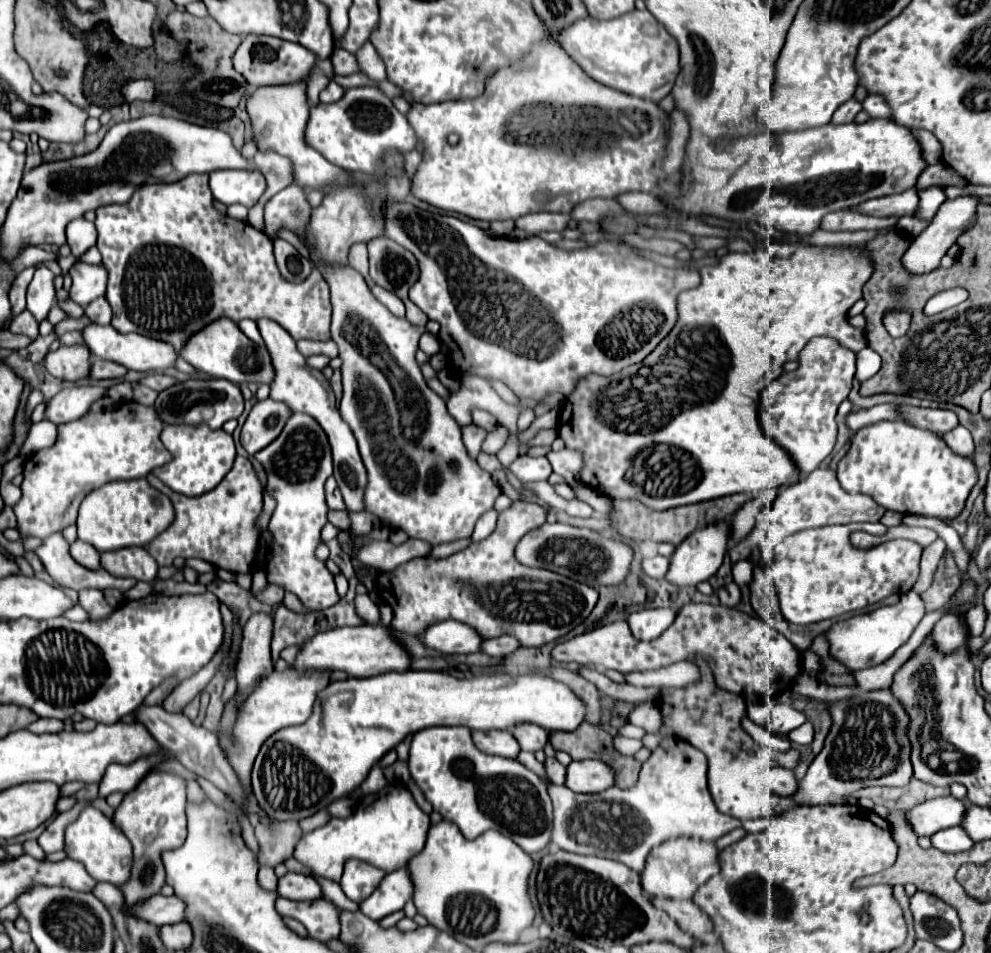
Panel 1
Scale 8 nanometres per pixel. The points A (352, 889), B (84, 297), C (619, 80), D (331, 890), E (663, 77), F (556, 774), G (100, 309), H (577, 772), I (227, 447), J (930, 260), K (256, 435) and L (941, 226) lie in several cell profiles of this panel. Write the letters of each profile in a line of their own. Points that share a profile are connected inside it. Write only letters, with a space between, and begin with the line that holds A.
A
B
C E
D
F
G
H
I
J L
K

